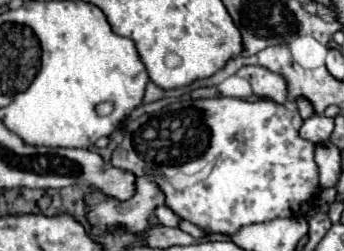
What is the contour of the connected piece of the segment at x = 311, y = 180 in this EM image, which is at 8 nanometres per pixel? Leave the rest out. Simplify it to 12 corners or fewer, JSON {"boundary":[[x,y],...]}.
{"boundary":[[169,102],[129,122],[109,164],[161,186],[207,232],[299,214],[319,194],[297,106]]}

